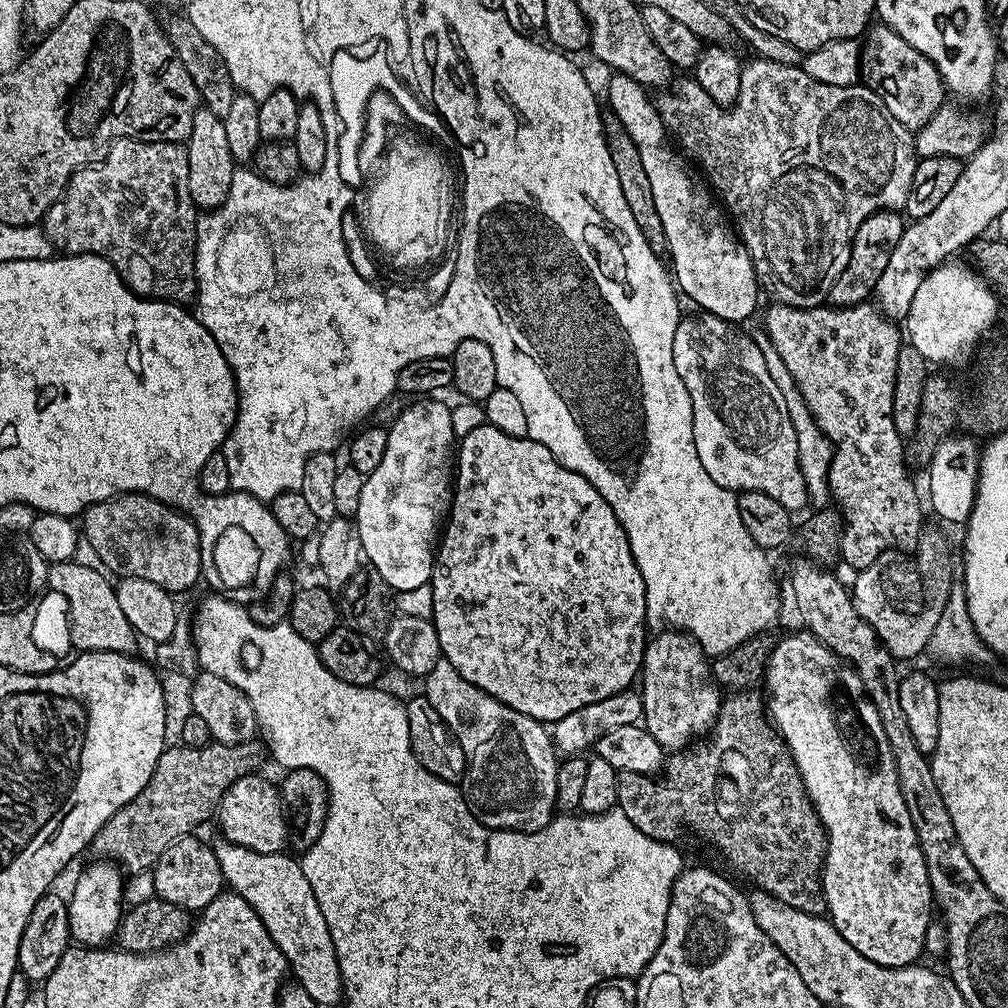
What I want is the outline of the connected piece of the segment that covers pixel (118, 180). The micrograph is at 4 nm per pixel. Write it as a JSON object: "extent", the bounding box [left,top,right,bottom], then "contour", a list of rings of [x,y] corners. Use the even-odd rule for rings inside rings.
{"extent":[42,138,198,302],"contour":[[[129,138],[126,140],[115,140],[112,149],[106,154],[106,158],[100,163],[87,168],[80,168],[70,179],[64,190],[63,196],[57,200],[54,206],[44,216],[42,221],[44,233],[52,243],[57,253],[69,256],[85,256],[94,254],[109,260],[121,276],[125,284],[136,293],[137,296],[151,298],[154,300],[170,300],[173,302],[188,302],[196,295],[196,229],[198,227],[198,209],[191,200],[189,189],[189,167],[187,166],[187,147],[180,144],[167,144],[166,142],[154,142],[153,140],[137,140]]]}

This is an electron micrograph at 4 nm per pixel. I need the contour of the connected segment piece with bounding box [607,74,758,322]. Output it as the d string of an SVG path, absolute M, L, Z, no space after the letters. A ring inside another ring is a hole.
M616 74L612 77L608 84L607 107L622 122L642 156L643 169L654 192L655 209L662 218L668 243L667 255L672 256L670 272L675 287L683 295L685 292L697 304L697 309L723 320L741 322L755 310L758 293L756 271L750 254L740 243L731 219L705 177L693 167L683 151L670 143L670 133L664 127L660 111L655 106L644 108L650 95L649 89L628 76ZM623 84L628 87L625 92L620 89Z

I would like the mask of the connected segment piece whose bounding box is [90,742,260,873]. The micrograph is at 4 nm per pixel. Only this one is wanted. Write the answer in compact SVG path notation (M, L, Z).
M256 742L247 744L218 744L211 743L201 748L186 748L183 746L165 747L163 754L158 758L154 766L154 774L150 774L150 782L146 782L144 789L135 796L122 810L118 810L98 830L98 834L92 839L91 851L96 851L100 858L107 858L115 862L121 869L132 872L147 873L162 858L162 854L174 842L178 842L182 836L195 833L196 827L207 818L213 815L220 799L228 790L238 782L240 778L251 773L256 767L256 755L260 748Z

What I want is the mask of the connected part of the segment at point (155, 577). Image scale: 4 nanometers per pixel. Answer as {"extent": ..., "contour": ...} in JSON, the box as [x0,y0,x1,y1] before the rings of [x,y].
{"extent":[82,492,202,594],"contour":[[[126,492],[122,496],[90,505],[82,513],[82,536],[87,544],[94,546],[94,554],[98,554],[101,565],[109,573],[117,572],[117,577],[146,578],[146,582],[154,582],[154,586],[162,586],[173,594],[181,594],[196,583],[201,583],[202,554],[200,531],[196,529],[196,524],[183,512],[142,492]]]}

